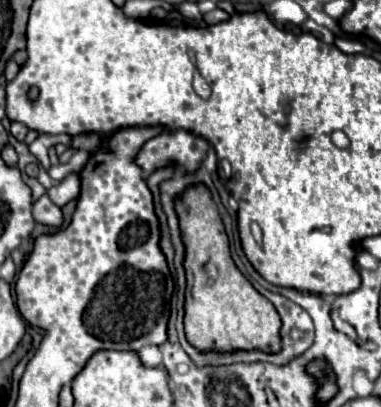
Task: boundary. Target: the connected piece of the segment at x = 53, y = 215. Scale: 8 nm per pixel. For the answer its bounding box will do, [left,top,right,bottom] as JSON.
[32,194,62,226]

